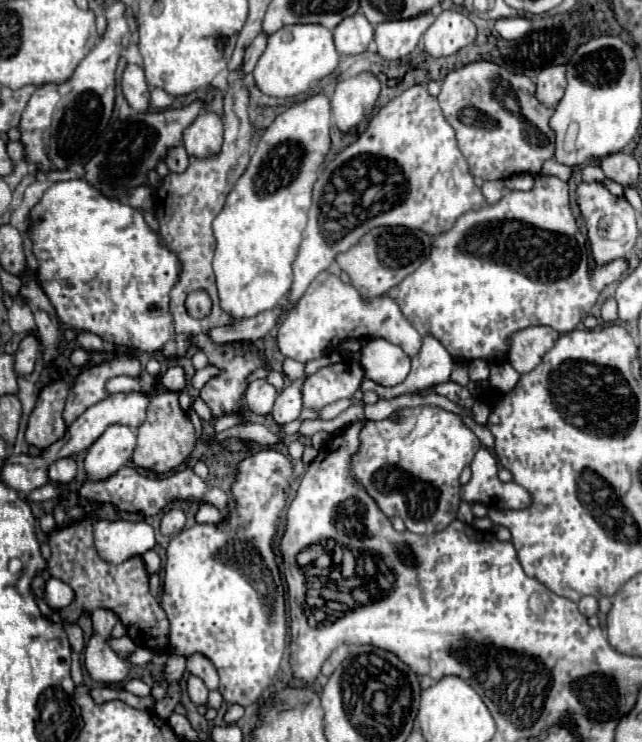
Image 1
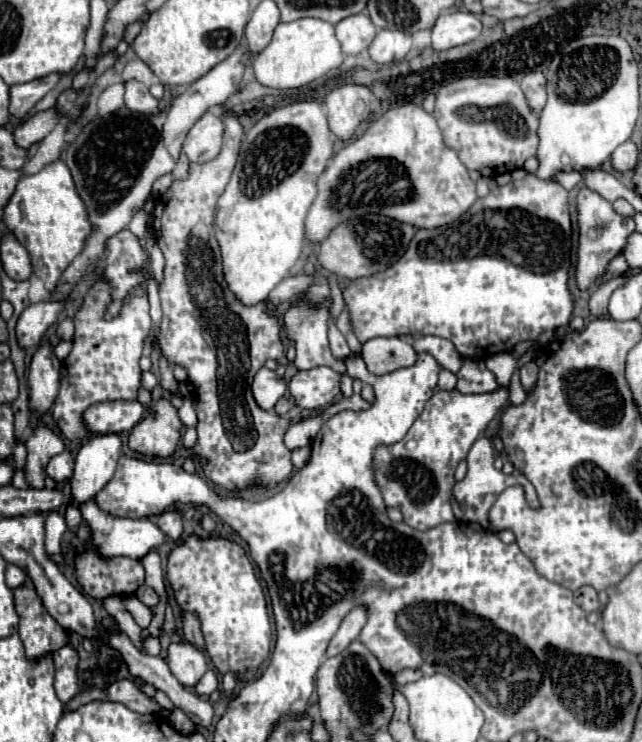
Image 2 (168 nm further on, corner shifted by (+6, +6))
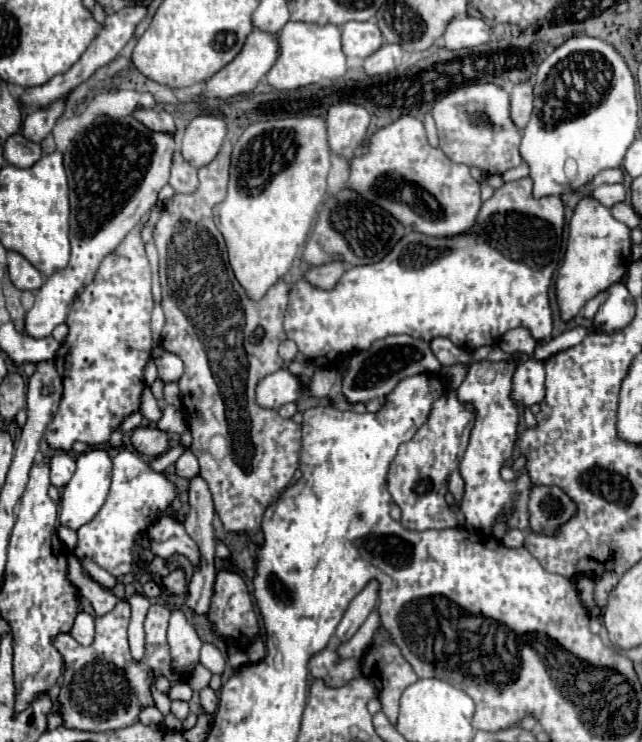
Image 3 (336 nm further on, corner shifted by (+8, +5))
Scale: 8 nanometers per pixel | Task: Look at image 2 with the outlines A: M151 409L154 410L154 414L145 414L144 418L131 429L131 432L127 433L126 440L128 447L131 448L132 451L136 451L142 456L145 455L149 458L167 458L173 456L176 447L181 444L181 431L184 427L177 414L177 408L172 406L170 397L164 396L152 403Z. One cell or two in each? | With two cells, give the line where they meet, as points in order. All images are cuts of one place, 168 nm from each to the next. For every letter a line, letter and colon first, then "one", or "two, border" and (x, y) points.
A: one

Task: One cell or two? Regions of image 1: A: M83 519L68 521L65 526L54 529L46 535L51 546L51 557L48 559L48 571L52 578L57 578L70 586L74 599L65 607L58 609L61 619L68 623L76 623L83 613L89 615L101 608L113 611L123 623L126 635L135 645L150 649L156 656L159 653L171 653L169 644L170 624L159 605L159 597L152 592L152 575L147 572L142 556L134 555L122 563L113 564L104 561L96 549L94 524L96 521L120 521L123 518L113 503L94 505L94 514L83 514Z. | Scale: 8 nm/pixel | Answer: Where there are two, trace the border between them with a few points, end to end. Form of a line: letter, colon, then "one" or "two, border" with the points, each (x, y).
A: one

